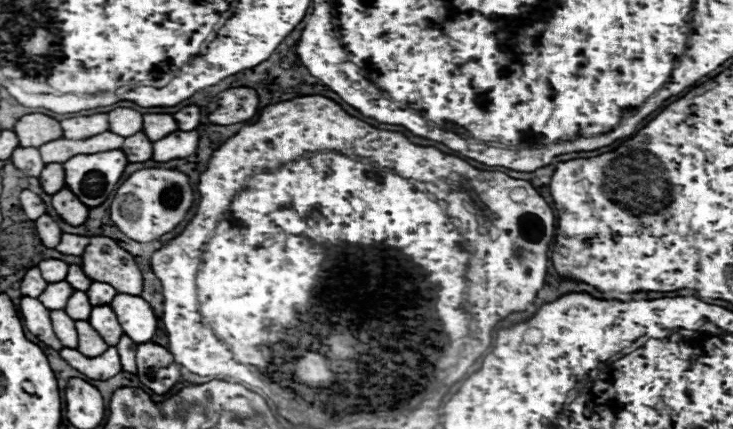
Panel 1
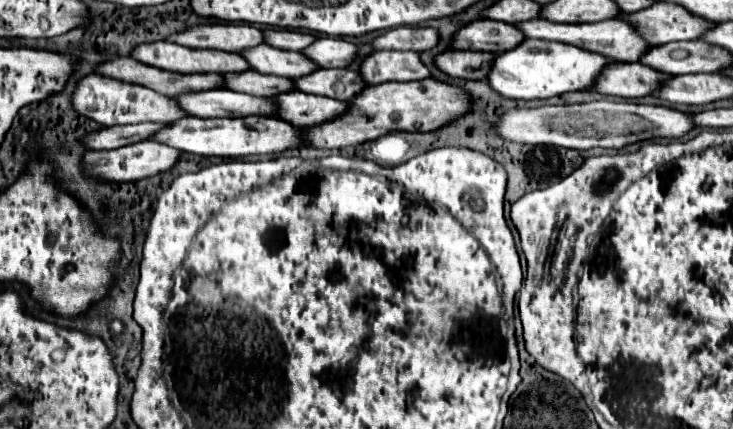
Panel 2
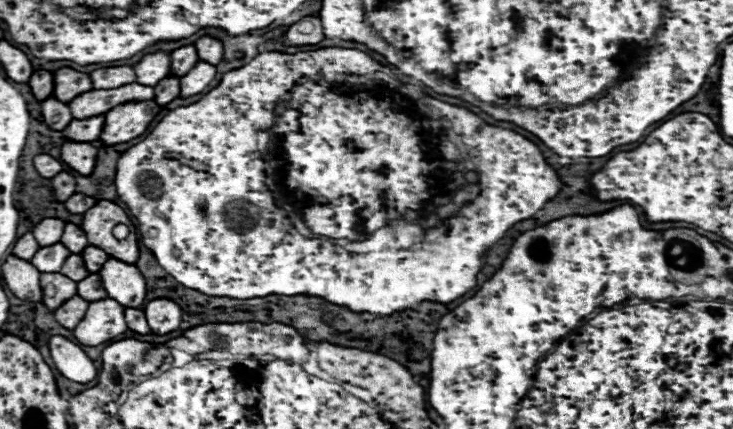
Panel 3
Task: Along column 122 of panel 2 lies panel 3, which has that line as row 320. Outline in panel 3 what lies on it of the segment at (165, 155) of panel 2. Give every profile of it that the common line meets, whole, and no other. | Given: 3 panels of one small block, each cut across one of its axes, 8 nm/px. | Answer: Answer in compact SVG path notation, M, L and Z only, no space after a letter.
M166 298L150 300L144 306L144 314L146 314L146 320L148 320L152 334L158 334L158 336L178 330L180 322L182 322L180 306L174 304L172 300L166 300Z

